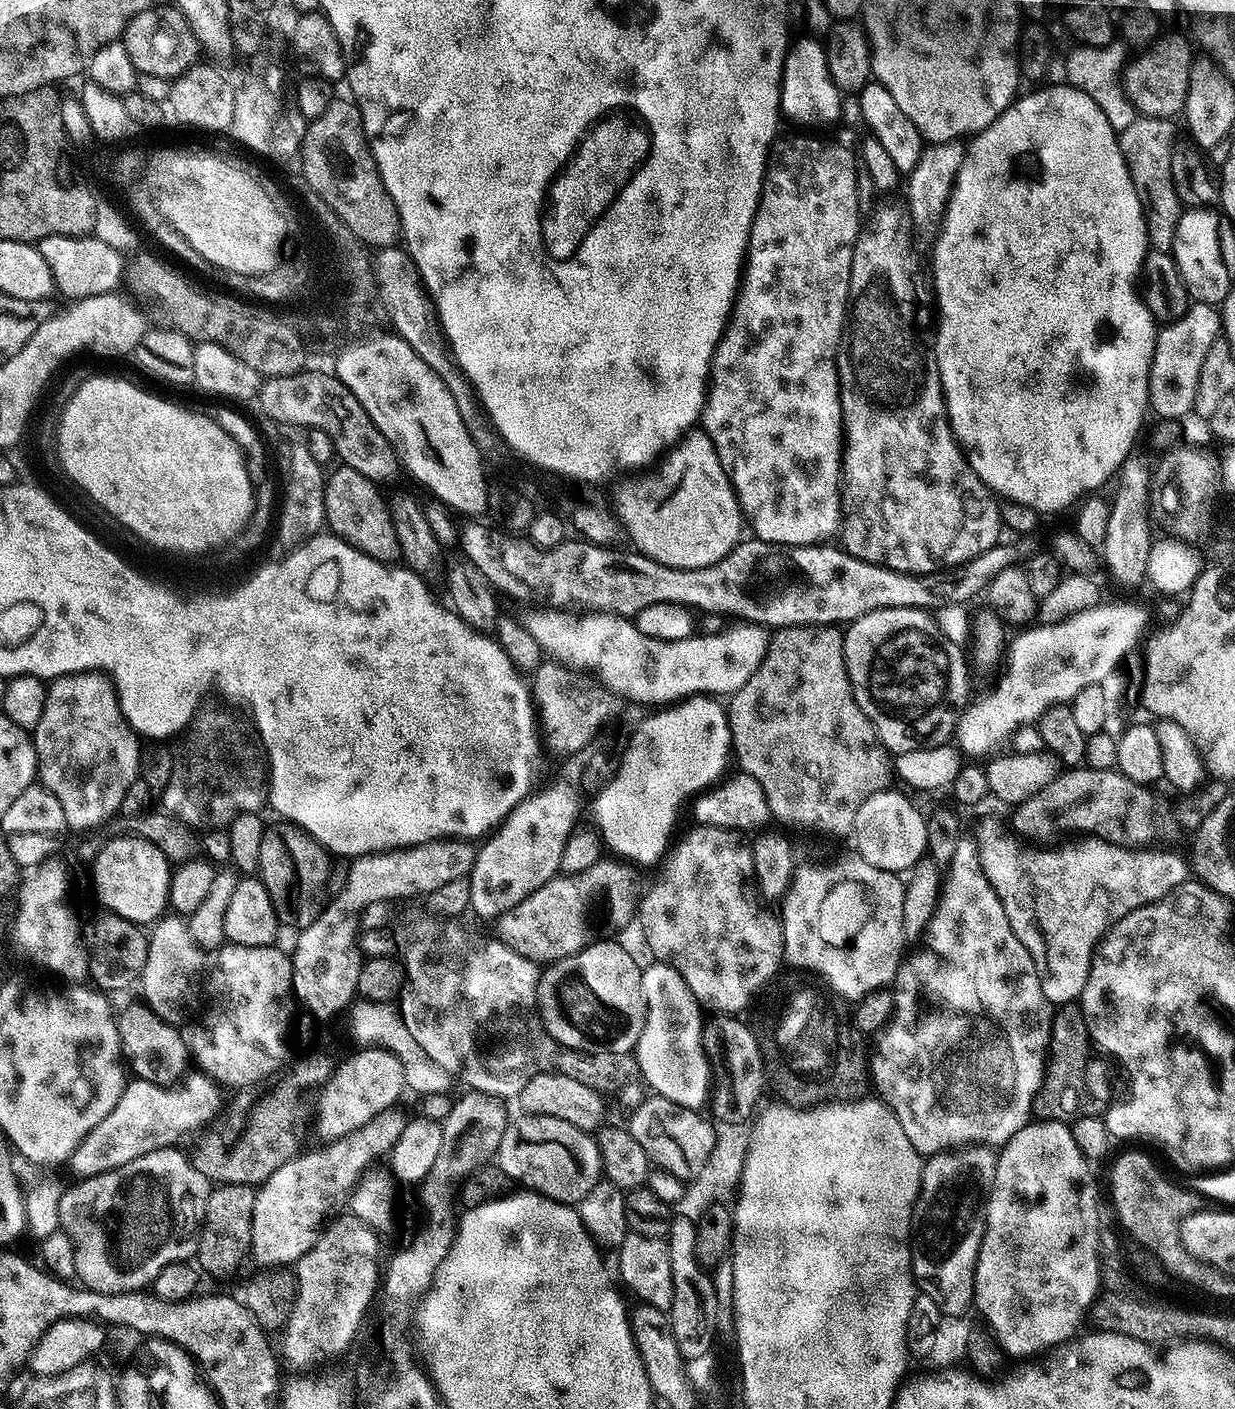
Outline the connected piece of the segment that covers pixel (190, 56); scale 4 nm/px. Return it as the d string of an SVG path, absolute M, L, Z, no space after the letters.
M153 6L142 10L124 28L122 43L126 46L126 54L130 54L130 62L134 62L137 73L158 74L158 78L166 78L170 82L197 63L202 49L179 8L159 8Z

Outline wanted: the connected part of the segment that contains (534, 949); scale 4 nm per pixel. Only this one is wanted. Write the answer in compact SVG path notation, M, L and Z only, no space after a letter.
M558 874L550 882L538 886L534 894L530 894L518 906L503 912L495 921L499 943L504 944L510 950L522 954L522 958L530 958L541 966L547 966L555 961L564 960L581 952L587 944L595 944L596 941L608 938L610 928L610 902L606 896L606 890L596 888L592 880L586 880L586 876L578 874Z

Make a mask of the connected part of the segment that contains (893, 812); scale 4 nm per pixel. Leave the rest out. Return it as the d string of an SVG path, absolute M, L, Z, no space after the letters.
M894 788L884 789L878 794L872 794L858 808L852 831L857 848L855 851L870 866L887 872L905 873L927 853L927 824L925 813L920 812L908 797L894 791Z

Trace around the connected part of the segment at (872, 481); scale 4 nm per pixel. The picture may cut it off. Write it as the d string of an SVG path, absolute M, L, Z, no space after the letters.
M881 204L867 213L863 221L856 245L852 248L852 269L848 283L847 324L840 337L840 347L836 354L836 373L840 379L840 405L844 419L844 454L842 457L842 525L839 539L845 552L854 558L862 558L871 564L889 568L894 572L904 572L908 576L926 576L931 572L942 572L958 568L981 556L993 548L1001 539L1000 504L997 497L982 483L978 474L968 465L964 449L956 441L948 421L948 407L944 401L944 391L940 385L940 375L936 365L936 330L934 327L934 296L926 279L926 268L920 265L920 256L912 245L914 225L907 207L900 204Z

